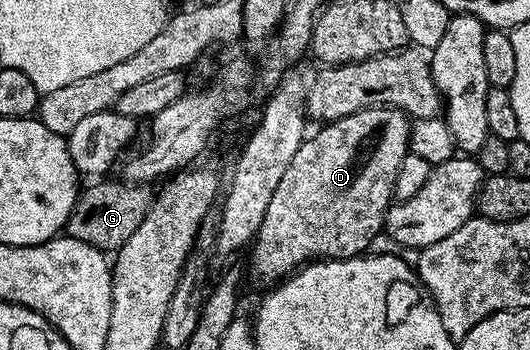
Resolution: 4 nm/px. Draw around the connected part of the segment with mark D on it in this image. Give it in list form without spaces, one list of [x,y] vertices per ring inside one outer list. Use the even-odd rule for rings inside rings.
[[[391,108],[362,110],[321,124],[317,129],[320,130],[313,137],[312,134],[305,136],[290,167],[286,167],[270,199],[270,207],[266,207],[262,227],[258,227],[251,242],[252,273],[260,281],[279,283],[317,259],[341,261],[347,257],[359,257],[384,228],[384,216],[394,201],[398,169],[403,157],[410,152],[408,136],[412,121],[408,113]]]

